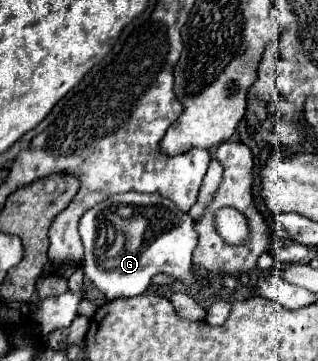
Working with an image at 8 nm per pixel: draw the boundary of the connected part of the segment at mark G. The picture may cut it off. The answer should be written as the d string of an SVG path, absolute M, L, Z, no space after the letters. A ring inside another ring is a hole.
M114 194L82 214L78 230L84 244L82 270L106 300L132 298L146 292L156 274L168 274L190 288L200 288L200 280L192 270L192 252L198 244L194 220L160 194ZM110 228L116 234L112 244L108 242ZM148 228L150 240L144 238Z

